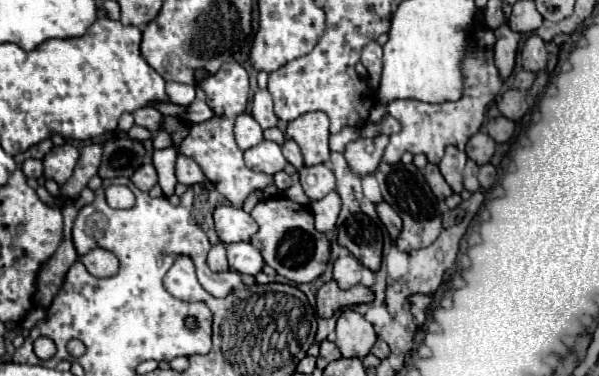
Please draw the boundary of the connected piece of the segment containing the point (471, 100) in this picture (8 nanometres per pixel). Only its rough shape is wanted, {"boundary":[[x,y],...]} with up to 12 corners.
{"boundary":[[477,19],[461,61],[459,101],[397,99],[401,123],[383,161],[423,153],[439,163],[447,145],[465,149],[503,85],[493,29]]}

